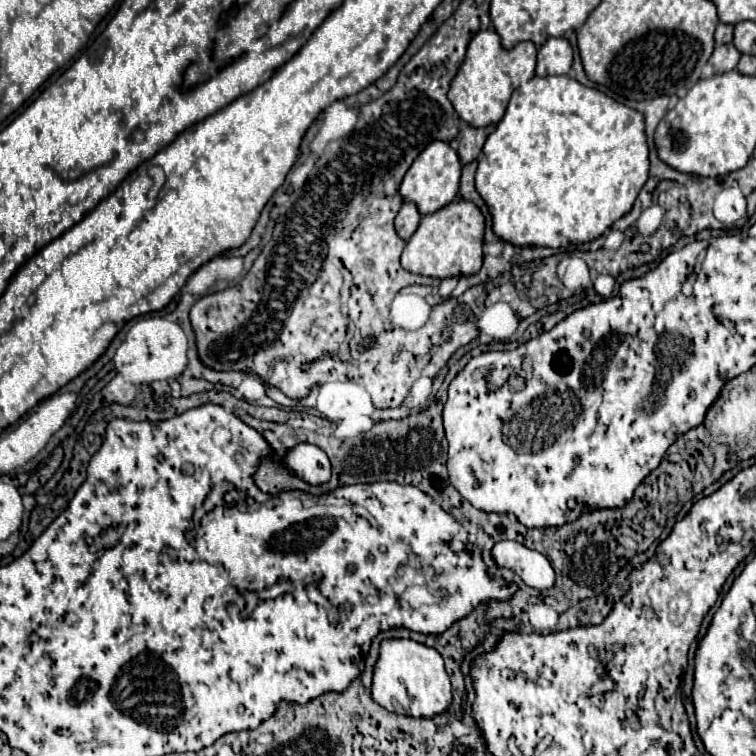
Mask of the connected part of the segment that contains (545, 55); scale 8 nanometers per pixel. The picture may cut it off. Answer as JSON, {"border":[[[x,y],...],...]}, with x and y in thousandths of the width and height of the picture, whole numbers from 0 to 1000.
{"border":[[[726,50],[710,71],[710,101],[750,98],[758,87],[758,63],[750,50]]]}

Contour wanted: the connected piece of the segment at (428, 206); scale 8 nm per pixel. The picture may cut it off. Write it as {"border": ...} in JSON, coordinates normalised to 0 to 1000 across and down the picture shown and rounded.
{"border":[[[570,188],[538,225],[528,254],[536,265],[549,267],[557,283],[570,283],[604,262],[607,230],[610,230],[610,212],[607,212],[607,204],[597,196],[597,190],[594,188]]]}

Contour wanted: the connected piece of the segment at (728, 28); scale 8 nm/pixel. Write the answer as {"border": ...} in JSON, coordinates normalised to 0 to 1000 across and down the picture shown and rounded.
{"border":[[[951,32],[946,42],[946,56],[948,58],[964,58],[970,53],[970,32]]]}

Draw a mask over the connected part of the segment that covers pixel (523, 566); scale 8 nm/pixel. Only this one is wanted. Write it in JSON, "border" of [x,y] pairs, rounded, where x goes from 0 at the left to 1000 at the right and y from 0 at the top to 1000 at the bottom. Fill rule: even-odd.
{"border":[[[652,730],[657,749],[681,754],[697,775],[724,780],[731,775],[734,757],[726,741],[713,730]]]}

